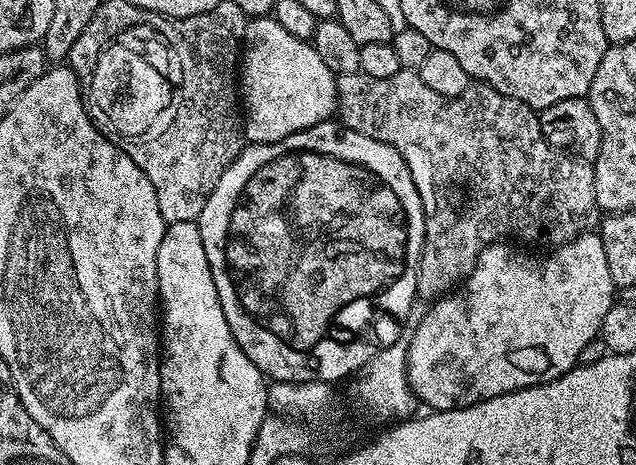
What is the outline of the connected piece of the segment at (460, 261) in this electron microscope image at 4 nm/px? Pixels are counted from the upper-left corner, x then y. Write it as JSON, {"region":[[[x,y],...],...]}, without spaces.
{"region":[[[404,68],[396,74],[392,74],[392,78],[372,78],[368,74],[357,71],[352,74],[338,76],[337,81],[338,107],[336,112],[340,117],[341,123],[368,138],[376,138],[376,142],[384,142],[397,150],[404,158],[404,162],[412,174],[412,182],[422,199],[422,213],[426,217],[424,218],[422,253],[416,270],[416,290],[418,291],[417,299],[419,301],[433,302],[442,299],[444,296],[449,296],[451,292],[455,291],[462,281],[472,274],[476,258],[482,253],[482,249],[486,245],[502,242],[507,238],[514,242],[521,242],[526,246],[534,246],[530,244],[550,244],[546,246],[567,244],[569,240],[575,240],[583,231],[582,223],[585,222],[586,215],[592,210],[595,211],[596,186],[594,185],[593,163],[577,159],[551,146],[540,130],[538,112],[508,94],[500,94],[500,90],[496,90],[490,84],[474,82],[471,83],[468,90],[464,90],[464,94],[445,96],[444,94],[436,94],[436,90],[430,89],[424,83],[424,78],[420,78],[418,71],[412,68]]]}

